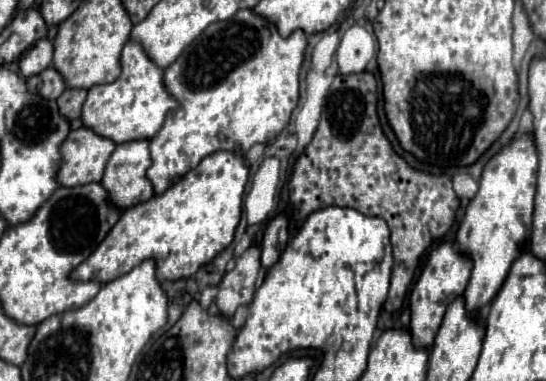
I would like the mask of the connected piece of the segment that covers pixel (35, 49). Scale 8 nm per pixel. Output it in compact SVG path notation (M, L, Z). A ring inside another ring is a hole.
M39 39L27 53L19 59L19 71L23 77L33 77L47 69L53 59L53 43L49 39Z

